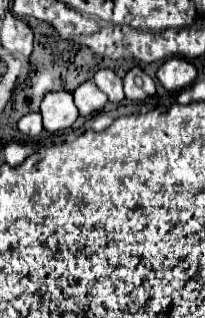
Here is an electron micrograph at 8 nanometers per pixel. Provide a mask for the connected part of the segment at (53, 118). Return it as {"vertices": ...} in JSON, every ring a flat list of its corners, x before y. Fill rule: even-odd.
{"vertices":[[65,90,49,92,41,102,41,116,47,132,59,132,71,128,71,124,79,116,77,106,73,104,73,94]]}

